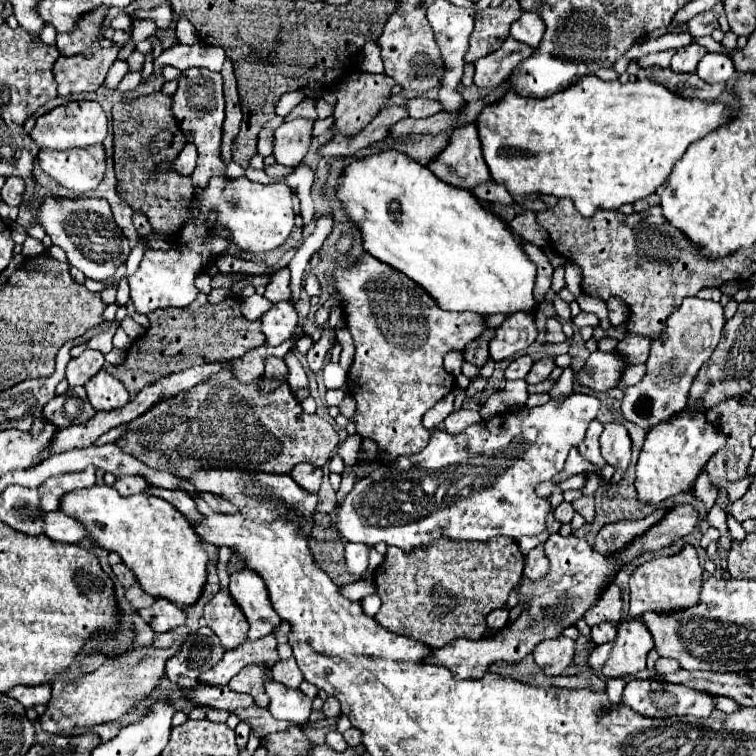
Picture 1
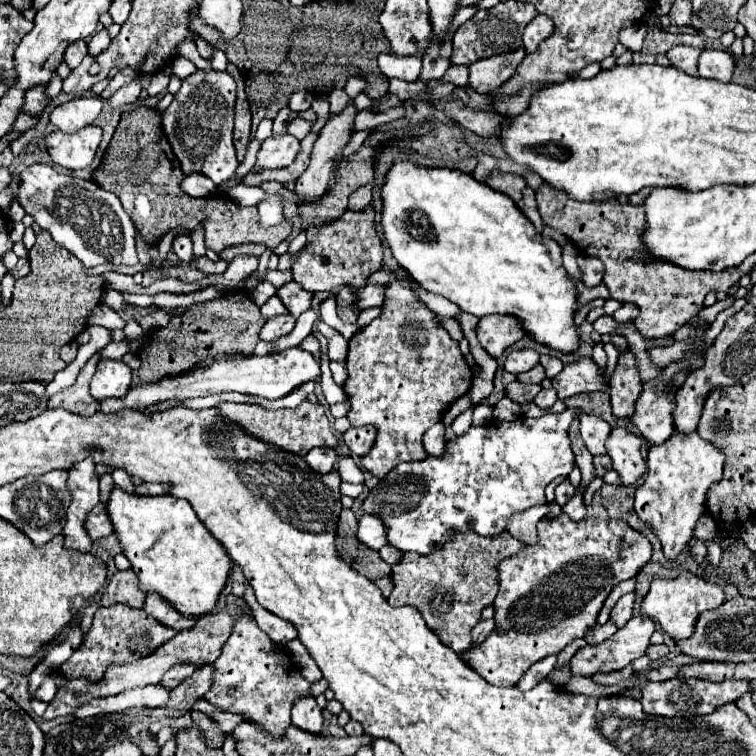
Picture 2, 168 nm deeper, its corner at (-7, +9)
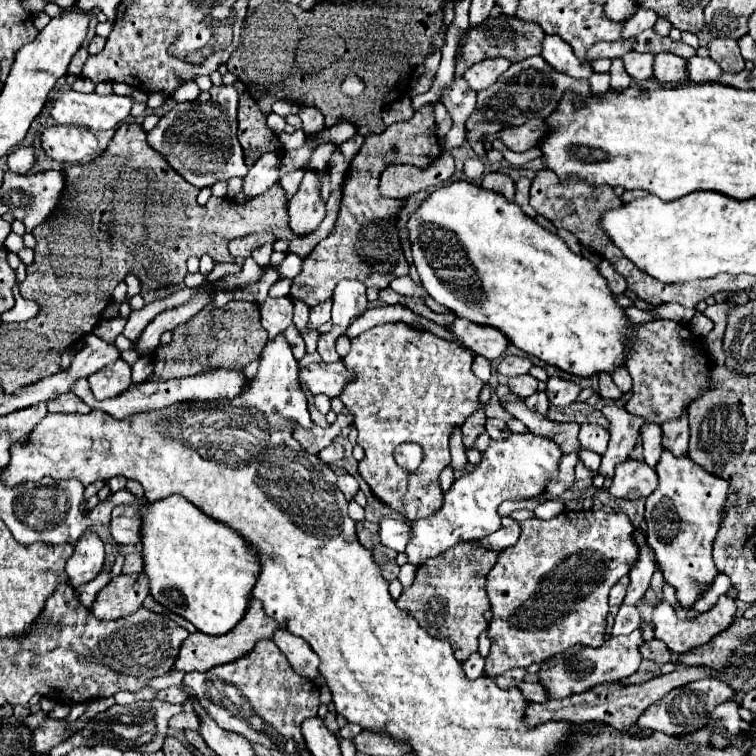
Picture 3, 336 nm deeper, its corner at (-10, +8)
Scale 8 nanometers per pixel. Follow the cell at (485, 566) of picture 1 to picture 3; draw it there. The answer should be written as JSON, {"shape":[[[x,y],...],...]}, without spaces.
{"shape":[[[460,543],[448,549],[448,553],[442,553],[440,557],[428,559],[424,565],[420,565],[412,587],[402,591],[400,599],[396,601],[400,609],[418,619],[420,627],[424,627],[428,635],[448,641],[454,649],[454,657],[460,663],[478,651],[478,637],[488,629],[484,613],[490,609],[490,603],[484,583],[488,571],[496,563],[496,557],[498,551]]]}

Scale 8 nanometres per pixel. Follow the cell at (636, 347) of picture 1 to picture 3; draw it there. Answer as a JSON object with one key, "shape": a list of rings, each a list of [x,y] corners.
{"shape":[[[606,405],[602,413],[610,421],[610,441],[606,453],[602,455],[598,475],[612,477],[614,467],[630,459],[630,453],[638,443],[640,427],[644,425],[644,421],[640,421],[640,417],[632,417],[624,407],[618,405]]]}

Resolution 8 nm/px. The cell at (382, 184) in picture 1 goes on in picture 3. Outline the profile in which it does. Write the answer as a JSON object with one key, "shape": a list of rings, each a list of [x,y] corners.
{"shape":[[[454,181],[434,191],[410,217],[406,227],[422,287],[456,317],[476,325],[496,327],[524,353],[576,377],[590,379],[600,373],[612,375],[620,365],[626,365],[626,341],[632,339],[634,327],[624,307],[616,303],[608,281],[598,273],[592,261],[572,253],[558,235],[524,215],[516,203],[472,183]]]}

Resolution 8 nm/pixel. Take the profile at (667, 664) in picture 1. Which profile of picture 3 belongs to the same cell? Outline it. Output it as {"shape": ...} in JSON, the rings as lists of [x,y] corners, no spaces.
{"shape":[[[658,639],[644,641],[644,643],[640,645],[640,653],[642,653],[644,659],[650,659],[650,661],[654,661],[654,663],[658,663],[658,665],[664,665],[664,663],[668,663],[668,661],[672,659],[668,647],[666,647],[662,641],[658,641]]]}

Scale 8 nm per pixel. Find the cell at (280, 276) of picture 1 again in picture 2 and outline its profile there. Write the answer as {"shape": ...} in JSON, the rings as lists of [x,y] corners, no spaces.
{"shape":[[[295,280],[287,282],[285,286],[281,286],[277,290],[277,296],[281,298],[281,302],[285,304],[285,308],[289,312],[293,310],[295,316],[299,316],[305,310],[309,310],[311,308],[311,300],[313,300],[313,294],[307,292],[305,288],[301,288],[301,284],[295,284]]]}

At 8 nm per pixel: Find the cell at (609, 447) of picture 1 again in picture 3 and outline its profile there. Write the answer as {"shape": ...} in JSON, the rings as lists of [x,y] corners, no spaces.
{"shape":[[[626,461],[624,465],[616,467],[616,475],[614,481],[610,485],[610,495],[614,497],[628,497],[628,499],[640,499],[640,497],[648,497],[648,493],[652,493],[658,485],[658,477],[656,471],[652,467],[648,467],[646,463],[640,461]]]}

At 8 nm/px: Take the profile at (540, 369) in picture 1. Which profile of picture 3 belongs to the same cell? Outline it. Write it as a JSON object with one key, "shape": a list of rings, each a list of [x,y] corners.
{"shape":[[[518,375],[518,377],[512,377],[512,379],[508,379],[508,387],[510,387],[510,391],[514,393],[514,395],[518,395],[518,397],[528,397],[528,395],[532,395],[534,391],[536,391],[536,385],[538,385],[538,381],[532,377],[532,375]]]}

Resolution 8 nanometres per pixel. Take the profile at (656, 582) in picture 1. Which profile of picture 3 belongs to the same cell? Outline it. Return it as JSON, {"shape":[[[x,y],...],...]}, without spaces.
{"shape":[[[722,595],[716,603],[714,609],[710,609],[708,613],[700,613],[696,619],[684,619],[680,621],[676,617],[676,611],[666,603],[662,601],[660,605],[654,607],[652,611],[652,623],[654,623],[654,637],[664,641],[666,647],[672,651],[672,653],[684,653],[692,647],[698,647],[698,645],[704,645],[708,641],[712,641],[716,635],[720,635],[722,631],[726,631],[736,619],[736,603],[728,597],[728,595]]]}

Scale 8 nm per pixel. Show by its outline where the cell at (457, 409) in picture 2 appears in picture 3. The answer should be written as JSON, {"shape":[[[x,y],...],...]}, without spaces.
{"shape":[[[456,429],[456,433],[452,433],[452,469],[456,473],[464,471],[466,465],[468,465],[468,457],[466,457],[466,451],[464,451],[464,445],[462,445],[462,431]]]}

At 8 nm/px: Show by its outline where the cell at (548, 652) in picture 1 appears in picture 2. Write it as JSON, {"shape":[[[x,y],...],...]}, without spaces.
{"shape":[[[557,654],[545,656],[545,658],[539,660],[537,664],[533,664],[533,666],[525,672],[525,676],[521,676],[521,680],[517,682],[517,686],[519,686],[521,690],[531,690],[531,688],[535,688],[535,686],[555,668],[555,664],[557,664]]]}

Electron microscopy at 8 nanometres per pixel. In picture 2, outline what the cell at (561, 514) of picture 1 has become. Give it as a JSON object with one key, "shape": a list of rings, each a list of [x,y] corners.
{"shape":[[[563,482],[555,488],[555,502],[559,506],[565,506],[575,496],[575,486],[571,482]]]}

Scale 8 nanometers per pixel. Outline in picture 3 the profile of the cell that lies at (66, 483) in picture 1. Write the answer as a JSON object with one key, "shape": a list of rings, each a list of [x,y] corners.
{"shape":[[[96,533],[82,537],[74,545],[74,555],[66,563],[68,583],[76,589],[92,581],[104,567],[104,545]]]}

